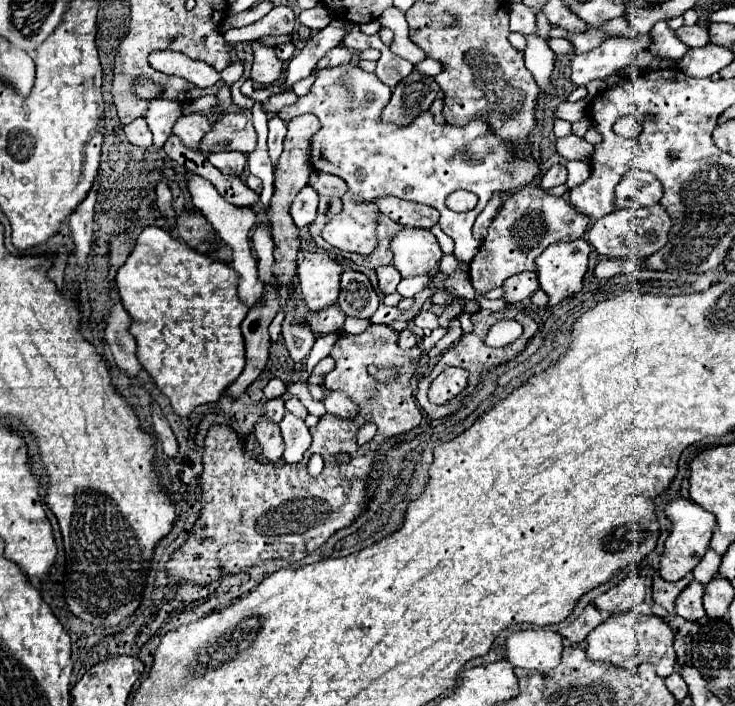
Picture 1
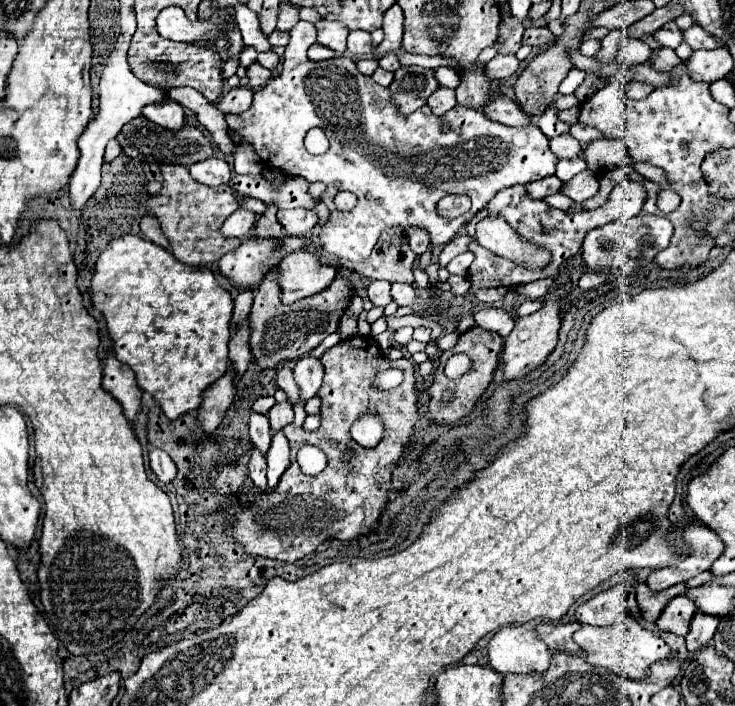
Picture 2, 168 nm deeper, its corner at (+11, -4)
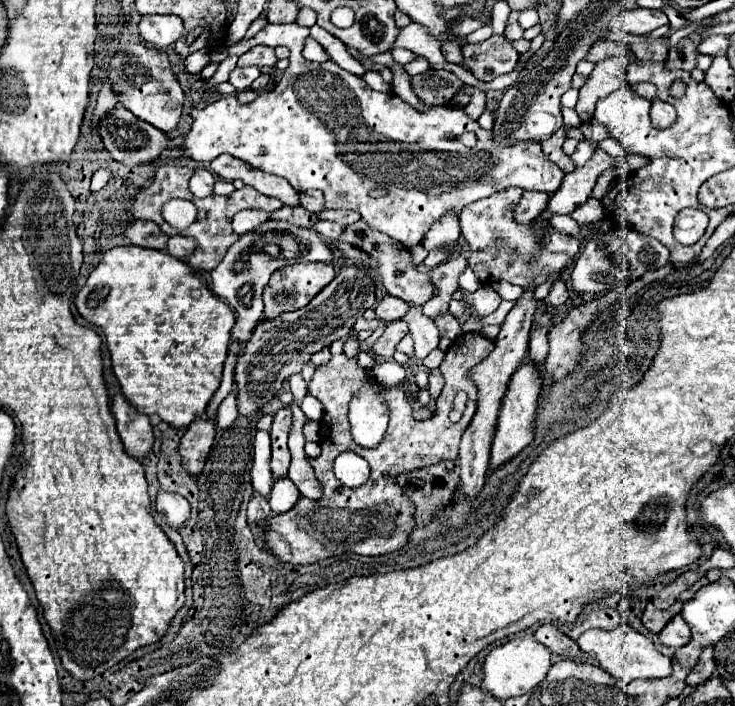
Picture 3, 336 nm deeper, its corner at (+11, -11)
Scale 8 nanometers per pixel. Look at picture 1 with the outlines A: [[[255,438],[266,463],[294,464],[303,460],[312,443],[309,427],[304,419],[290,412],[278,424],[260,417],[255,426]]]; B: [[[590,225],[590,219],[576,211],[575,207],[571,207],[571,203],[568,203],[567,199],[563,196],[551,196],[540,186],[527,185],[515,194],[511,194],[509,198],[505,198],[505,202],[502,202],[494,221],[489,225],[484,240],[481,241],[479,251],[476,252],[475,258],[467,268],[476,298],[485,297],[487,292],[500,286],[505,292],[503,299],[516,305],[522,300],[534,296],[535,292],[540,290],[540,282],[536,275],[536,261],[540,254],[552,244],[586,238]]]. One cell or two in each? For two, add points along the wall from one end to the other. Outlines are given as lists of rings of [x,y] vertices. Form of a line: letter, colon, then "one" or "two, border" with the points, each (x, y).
A: two, border (279, 425), (280, 436), (284, 443), (281, 456), (282, 462)
B: two, border (535, 271), (526, 270), (516, 273), (509, 277), (502, 286)

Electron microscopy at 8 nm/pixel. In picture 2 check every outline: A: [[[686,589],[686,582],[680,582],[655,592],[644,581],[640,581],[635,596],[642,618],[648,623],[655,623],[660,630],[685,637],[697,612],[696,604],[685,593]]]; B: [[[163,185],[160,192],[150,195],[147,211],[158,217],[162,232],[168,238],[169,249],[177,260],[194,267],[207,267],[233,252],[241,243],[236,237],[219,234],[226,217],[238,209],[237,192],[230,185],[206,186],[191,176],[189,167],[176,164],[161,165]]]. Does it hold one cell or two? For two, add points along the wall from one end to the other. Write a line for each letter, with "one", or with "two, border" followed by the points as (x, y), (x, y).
A: two, border (685, 593), (676, 595), (661, 610), (655, 623)
B: one

